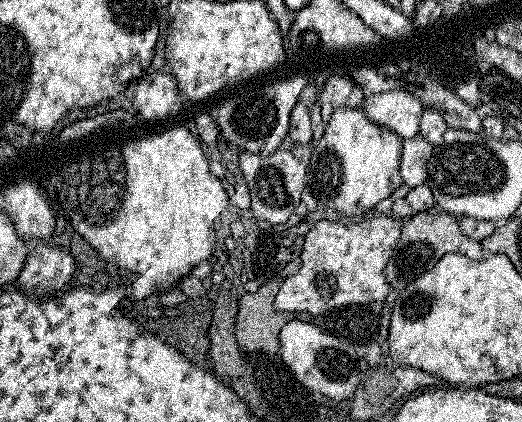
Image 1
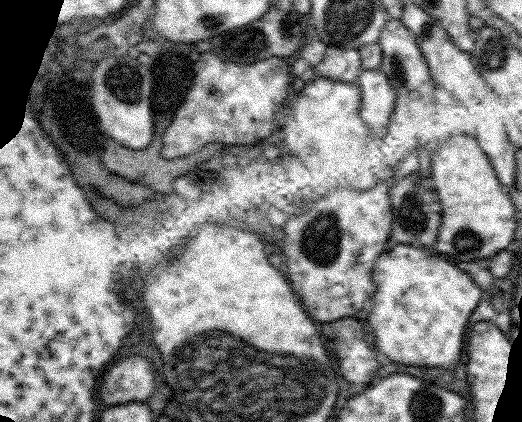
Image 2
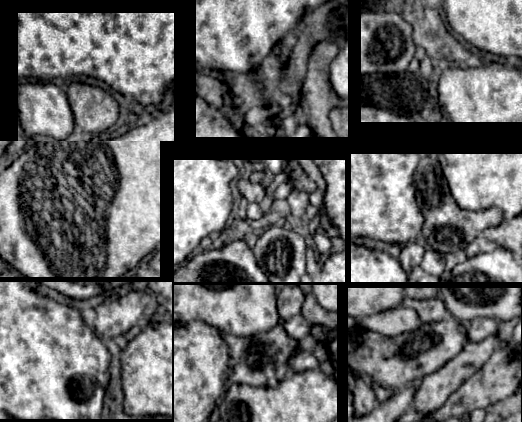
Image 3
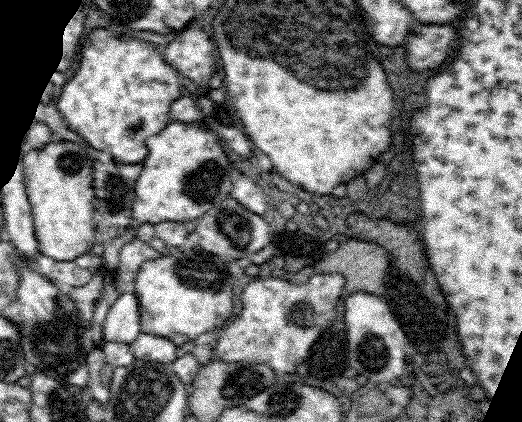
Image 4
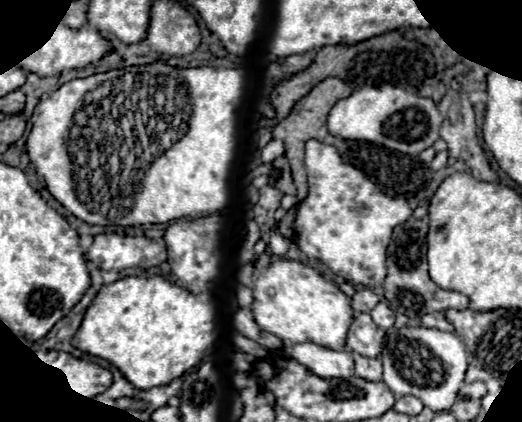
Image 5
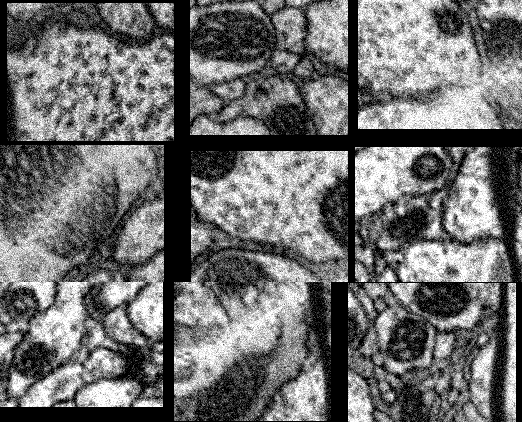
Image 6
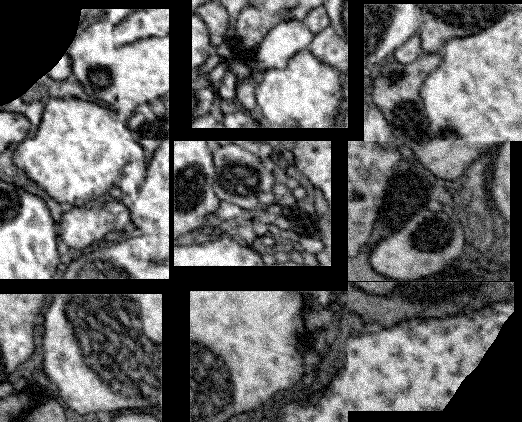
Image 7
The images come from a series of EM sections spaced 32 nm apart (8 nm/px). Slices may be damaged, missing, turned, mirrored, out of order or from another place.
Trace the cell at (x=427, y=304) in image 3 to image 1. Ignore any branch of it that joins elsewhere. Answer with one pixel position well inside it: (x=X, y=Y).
(x=431, y=127)

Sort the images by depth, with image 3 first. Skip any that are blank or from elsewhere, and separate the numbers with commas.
3, 5, 2, 7, 6, 1, 4

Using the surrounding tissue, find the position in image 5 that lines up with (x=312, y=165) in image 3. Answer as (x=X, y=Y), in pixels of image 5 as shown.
(x=303, y=172)

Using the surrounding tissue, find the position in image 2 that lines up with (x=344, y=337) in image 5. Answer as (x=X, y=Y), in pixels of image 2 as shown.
(x=345, y=83)

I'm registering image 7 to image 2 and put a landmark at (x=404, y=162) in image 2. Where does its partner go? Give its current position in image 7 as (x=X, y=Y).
(x=220, y=82)

